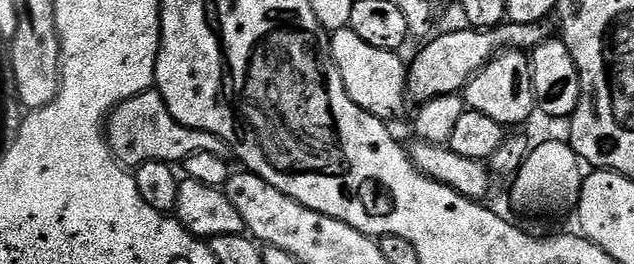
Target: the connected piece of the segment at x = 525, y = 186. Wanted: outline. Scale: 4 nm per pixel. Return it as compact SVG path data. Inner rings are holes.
M563 139L536 143L525 164L513 176L511 202L514 208L525 214L539 214L545 208L551 214L576 209L585 177L581 168L583 169L581 159L568 141Z

